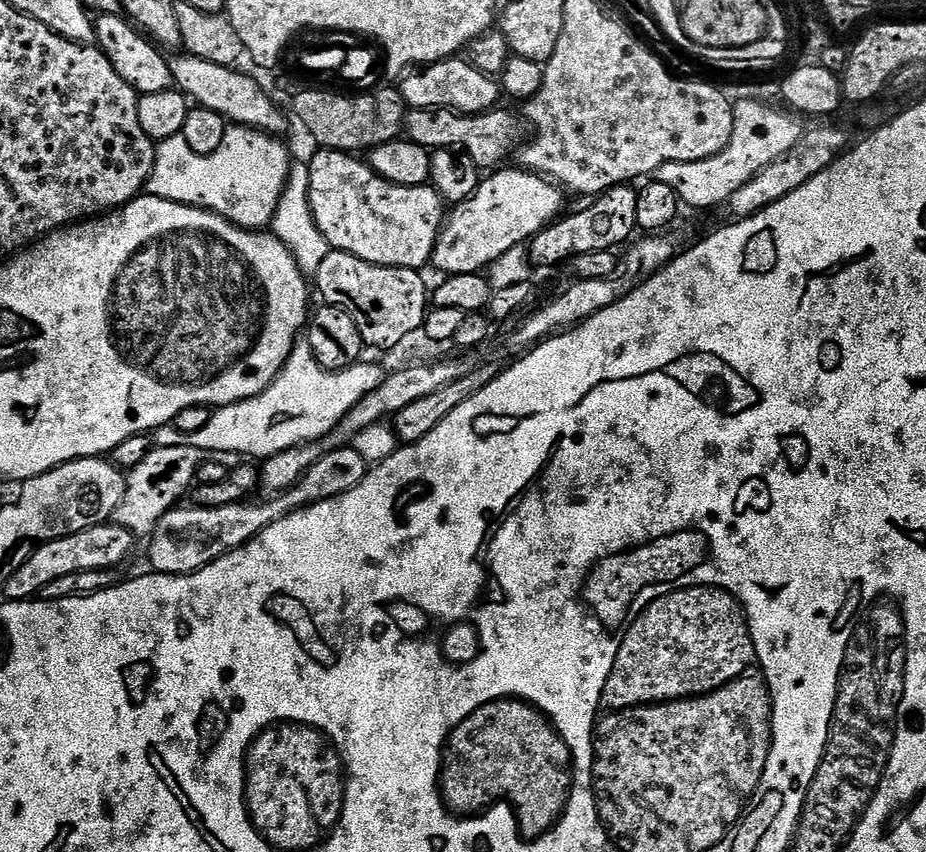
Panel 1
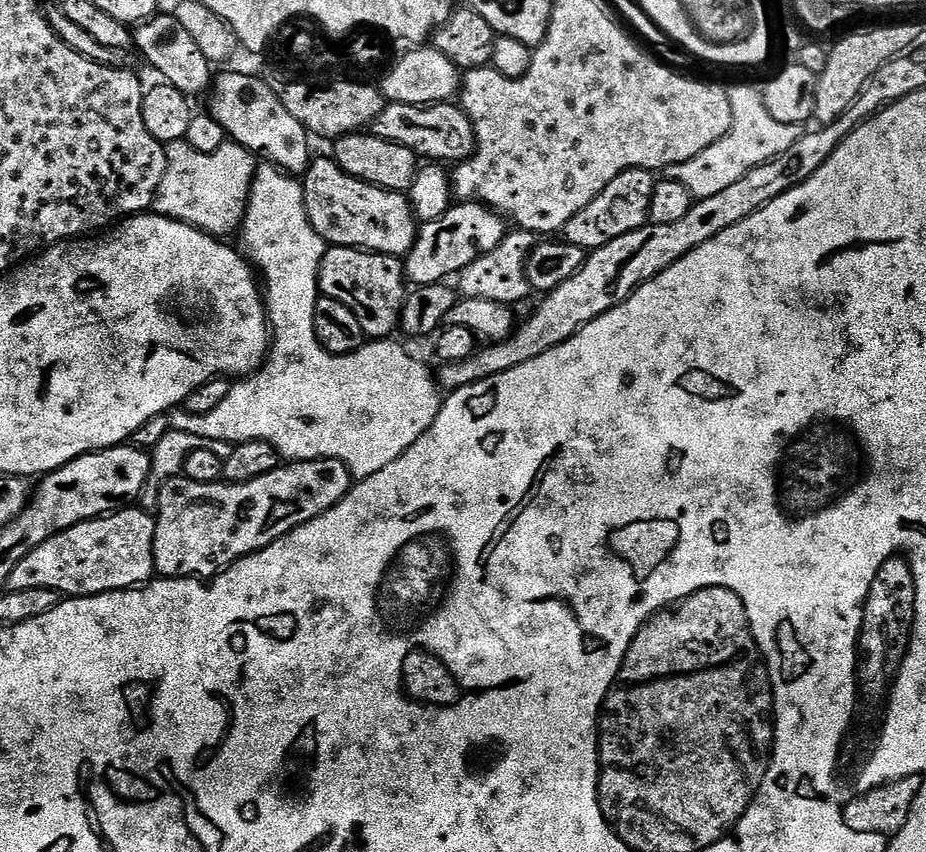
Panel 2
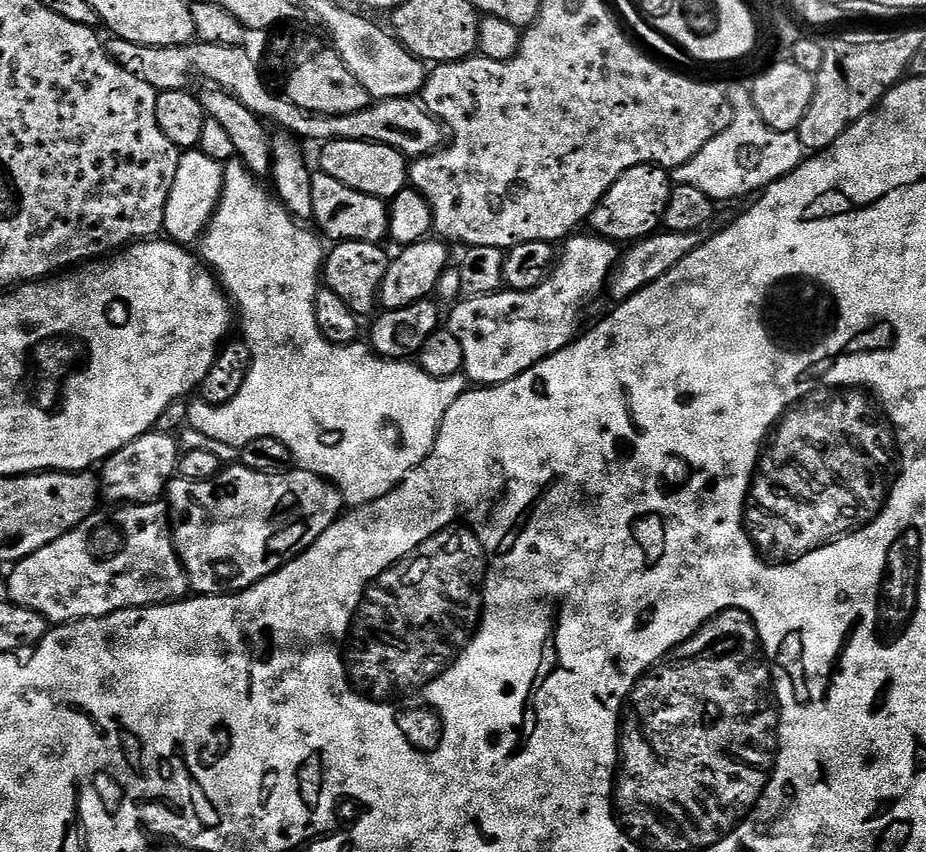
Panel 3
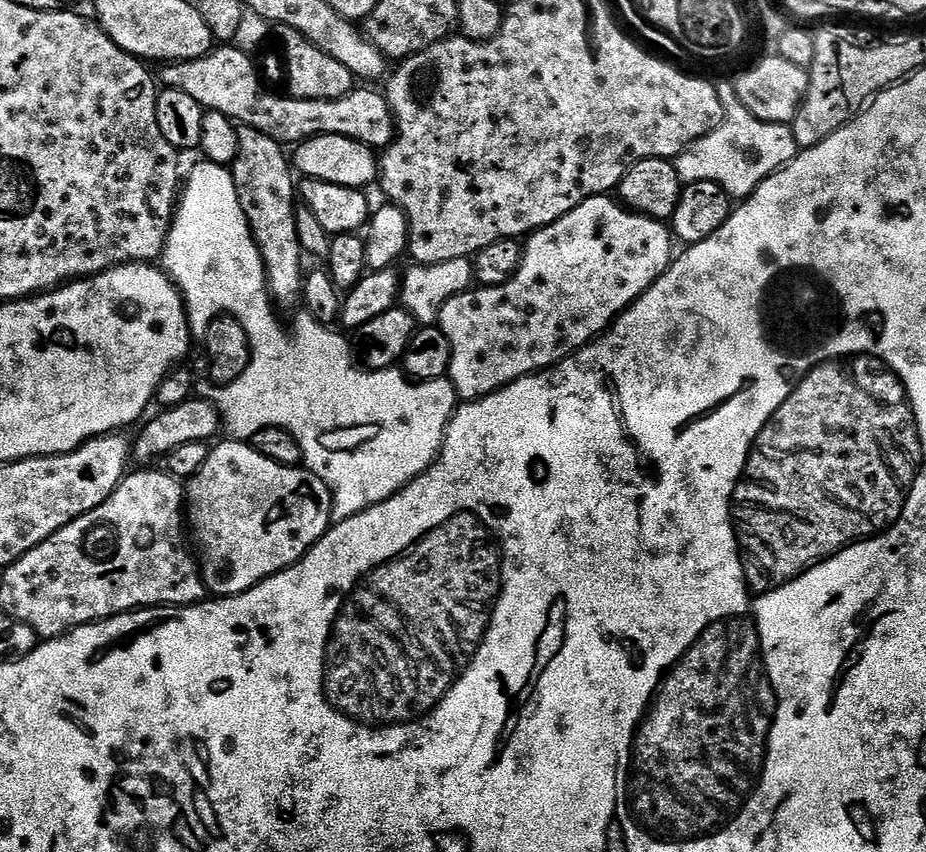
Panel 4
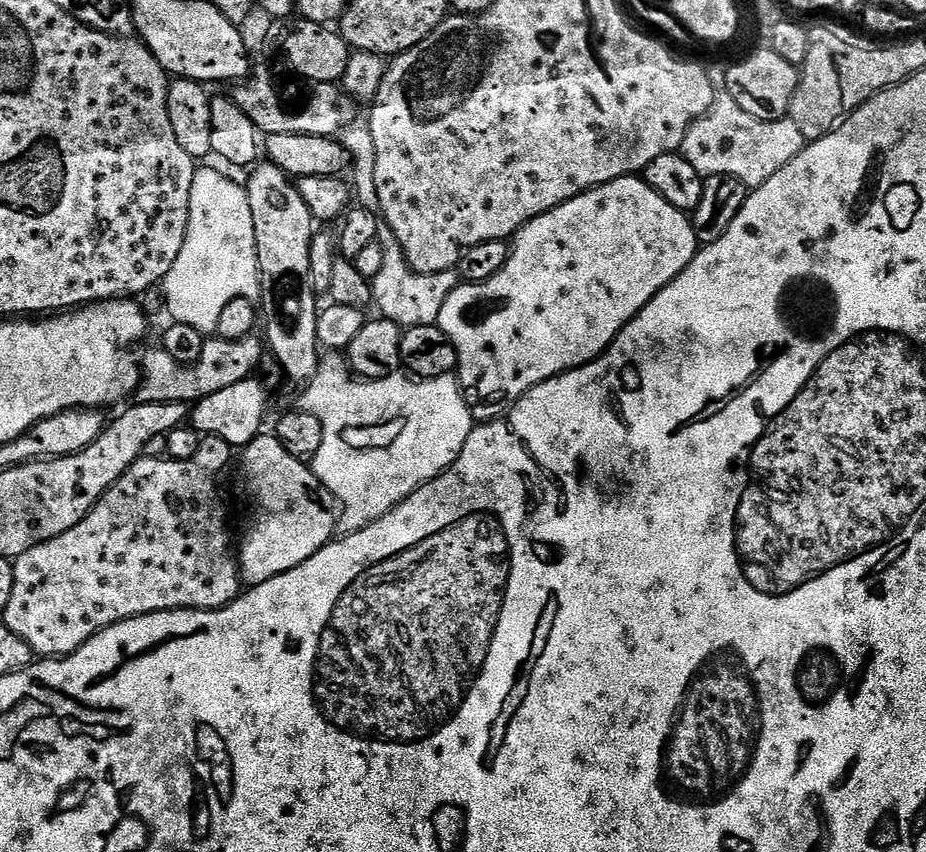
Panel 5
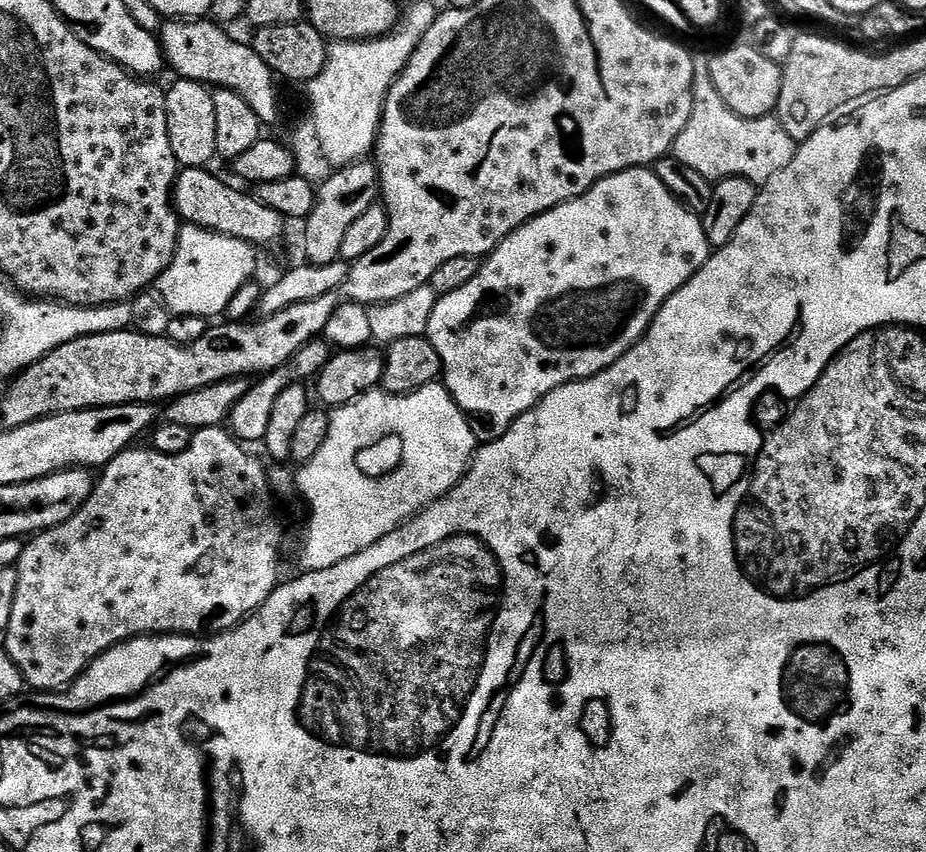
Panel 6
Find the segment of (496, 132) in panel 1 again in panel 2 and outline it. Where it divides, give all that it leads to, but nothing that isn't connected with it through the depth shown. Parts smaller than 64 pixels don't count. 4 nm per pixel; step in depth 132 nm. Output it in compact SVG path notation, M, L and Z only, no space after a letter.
M456 102L425 104L422 108L413 104L385 103L382 114L378 114L370 132L386 142L406 146L406 150L415 152L417 157L428 162L463 162L469 160L476 150L474 126Z

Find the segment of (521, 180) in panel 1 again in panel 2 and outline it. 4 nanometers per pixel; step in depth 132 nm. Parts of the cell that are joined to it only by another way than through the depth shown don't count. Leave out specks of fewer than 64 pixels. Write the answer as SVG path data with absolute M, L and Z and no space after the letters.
M460 202L448 209L442 218L427 221L417 231L414 246L409 250L406 259L403 261L404 271L407 279L413 285L439 284L447 281L447 276L455 277L464 267L469 266L475 259L482 258L488 251L499 246L506 235L506 224L497 213L490 208L485 208L483 204L473 204L471 202Z

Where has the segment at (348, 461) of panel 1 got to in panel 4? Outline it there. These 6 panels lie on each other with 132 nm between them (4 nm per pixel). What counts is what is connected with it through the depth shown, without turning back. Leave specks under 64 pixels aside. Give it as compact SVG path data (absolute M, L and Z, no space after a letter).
M224 438L217 448L213 447L208 453L206 462L197 476L193 476L186 484L186 520L190 525L190 532L196 535L195 547L198 549L198 563L200 566L200 576L204 580L205 589L213 597L237 596L246 590L250 590L256 584L260 584L268 576L273 576L276 572L289 568L292 564L297 564L309 550L317 544L322 537L327 534L328 529L334 523L332 515L332 491L328 489L312 472L303 466L293 466L290 464L279 464L254 450L251 443L237 440L235 438Z

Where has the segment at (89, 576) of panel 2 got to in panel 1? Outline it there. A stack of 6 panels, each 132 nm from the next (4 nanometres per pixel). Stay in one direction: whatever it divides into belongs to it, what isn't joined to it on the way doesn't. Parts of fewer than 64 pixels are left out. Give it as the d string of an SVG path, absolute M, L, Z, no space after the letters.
M114 522L99 524L90 530L82 530L78 534L70 534L61 540L47 540L45 544L39 544L10 574L6 586L2 589L2 596L5 601L30 600L39 597L40 591L54 578L66 578L66 574L85 572L86 570L116 570L119 564L132 552L134 537L132 532Z

